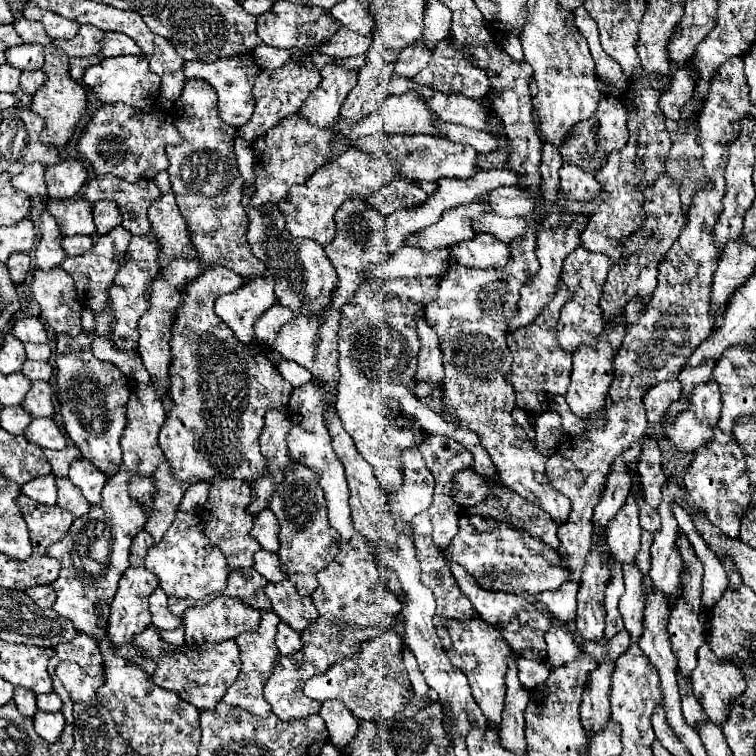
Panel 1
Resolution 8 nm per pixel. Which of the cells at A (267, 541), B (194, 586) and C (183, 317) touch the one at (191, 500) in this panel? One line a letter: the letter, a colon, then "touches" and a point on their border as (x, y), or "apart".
A: apart
B: touches (188, 512)
C: touches (199, 481)

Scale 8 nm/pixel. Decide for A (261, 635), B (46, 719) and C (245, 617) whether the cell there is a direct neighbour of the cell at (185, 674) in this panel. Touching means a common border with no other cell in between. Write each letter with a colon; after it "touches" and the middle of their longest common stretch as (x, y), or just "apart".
A: touches (239, 670)
B: apart
C: touches (209, 643)

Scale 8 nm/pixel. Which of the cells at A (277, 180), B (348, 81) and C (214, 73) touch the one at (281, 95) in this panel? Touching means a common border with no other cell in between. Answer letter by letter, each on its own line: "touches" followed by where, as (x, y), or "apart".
A: touches (275, 125)
B: touches (312, 91)
C: touches (254, 105)

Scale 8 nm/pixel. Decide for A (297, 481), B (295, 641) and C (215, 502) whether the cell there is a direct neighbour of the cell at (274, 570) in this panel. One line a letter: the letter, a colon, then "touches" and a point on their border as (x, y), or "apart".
A: touches (282, 565)
B: apart
C: touches (253, 556)

